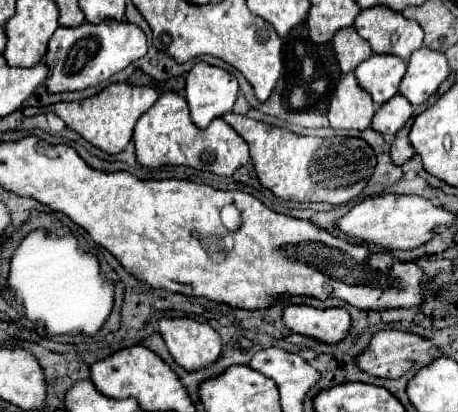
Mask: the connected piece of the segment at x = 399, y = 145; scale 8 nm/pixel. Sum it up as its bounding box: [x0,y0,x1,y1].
[389,123,413,165]

